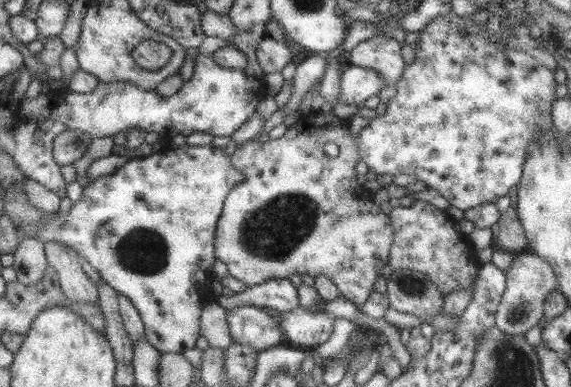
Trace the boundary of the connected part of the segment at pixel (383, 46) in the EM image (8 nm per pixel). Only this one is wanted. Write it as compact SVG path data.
M380 33L361 41L348 52L351 65L377 71L383 86L393 85L401 79L406 63L401 57L399 43L393 38Z

